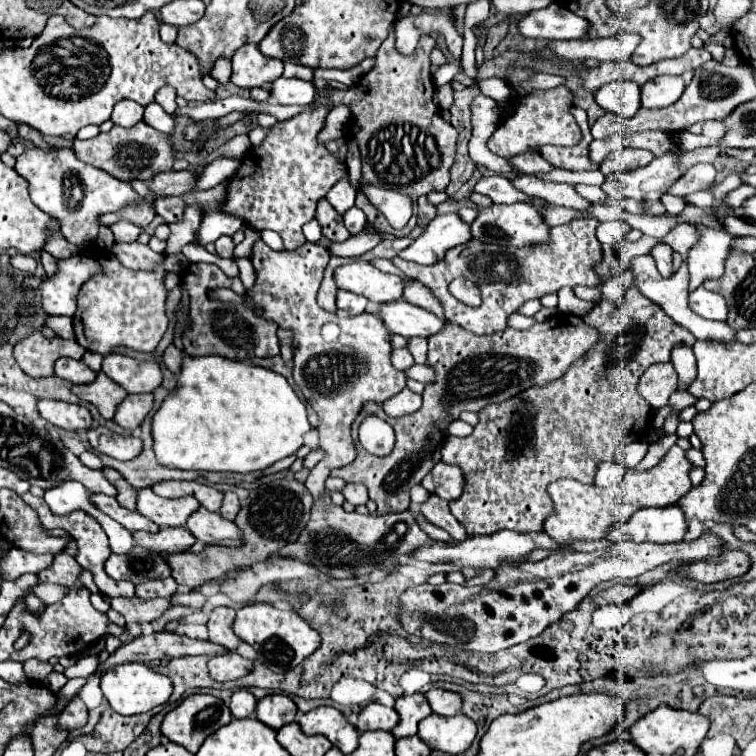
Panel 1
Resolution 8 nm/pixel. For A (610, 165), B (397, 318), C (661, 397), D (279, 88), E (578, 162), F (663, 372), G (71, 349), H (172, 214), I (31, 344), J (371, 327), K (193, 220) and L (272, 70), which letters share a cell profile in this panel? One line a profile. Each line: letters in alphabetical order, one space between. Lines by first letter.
A
B
C F
D
E
G I
H
J
K
L

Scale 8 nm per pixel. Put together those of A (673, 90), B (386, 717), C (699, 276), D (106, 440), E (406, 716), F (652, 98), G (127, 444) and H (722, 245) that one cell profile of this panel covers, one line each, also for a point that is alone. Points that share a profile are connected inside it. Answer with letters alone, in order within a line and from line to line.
A F
B
C H
D G
E

